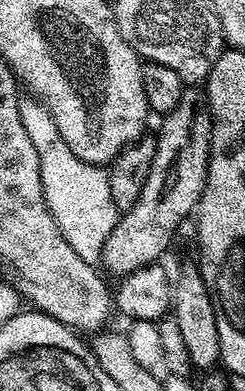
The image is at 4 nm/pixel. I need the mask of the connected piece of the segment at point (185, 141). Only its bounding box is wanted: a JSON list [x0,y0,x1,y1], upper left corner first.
[103,85,212,276]

